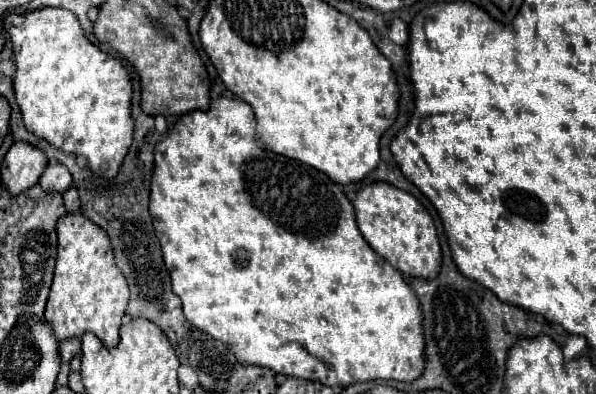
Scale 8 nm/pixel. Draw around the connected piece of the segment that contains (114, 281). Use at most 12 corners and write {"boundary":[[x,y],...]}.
{"boundary":[[57,221],[45,321],[117,347],[129,303],[109,237]]}

